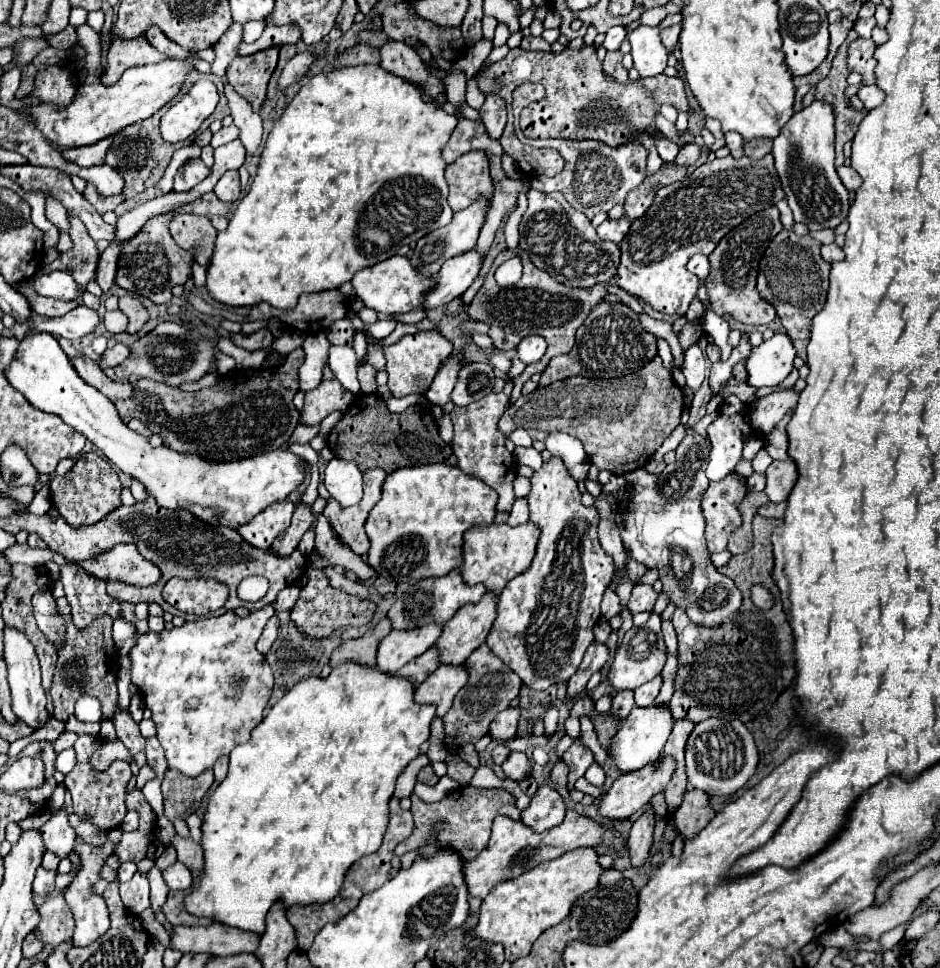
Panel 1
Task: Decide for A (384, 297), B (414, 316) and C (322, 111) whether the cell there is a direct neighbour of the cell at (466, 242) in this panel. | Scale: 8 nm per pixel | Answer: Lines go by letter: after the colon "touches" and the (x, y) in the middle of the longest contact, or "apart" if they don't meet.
A: touches (419, 272)
B: apart
C: touches (426, 234)

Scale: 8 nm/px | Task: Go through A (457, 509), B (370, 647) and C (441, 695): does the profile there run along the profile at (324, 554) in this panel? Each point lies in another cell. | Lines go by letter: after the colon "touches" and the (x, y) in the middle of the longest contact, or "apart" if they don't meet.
A: touches (373, 568)
B: apart
C: apart

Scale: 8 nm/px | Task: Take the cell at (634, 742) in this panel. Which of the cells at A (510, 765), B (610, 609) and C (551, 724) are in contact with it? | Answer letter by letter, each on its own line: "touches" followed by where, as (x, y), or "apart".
A: apart
B: apart
C: apart

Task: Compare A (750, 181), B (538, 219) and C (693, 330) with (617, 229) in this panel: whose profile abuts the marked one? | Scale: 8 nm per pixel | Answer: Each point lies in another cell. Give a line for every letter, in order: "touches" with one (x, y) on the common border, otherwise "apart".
A: touches (627, 232)
B: touches (603, 239)
C: apart

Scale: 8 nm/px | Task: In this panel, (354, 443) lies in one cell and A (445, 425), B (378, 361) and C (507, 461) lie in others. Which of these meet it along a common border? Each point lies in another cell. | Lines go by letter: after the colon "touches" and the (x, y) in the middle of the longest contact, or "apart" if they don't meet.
A: touches (439, 434)
B: apart
C: touches (454, 454)

